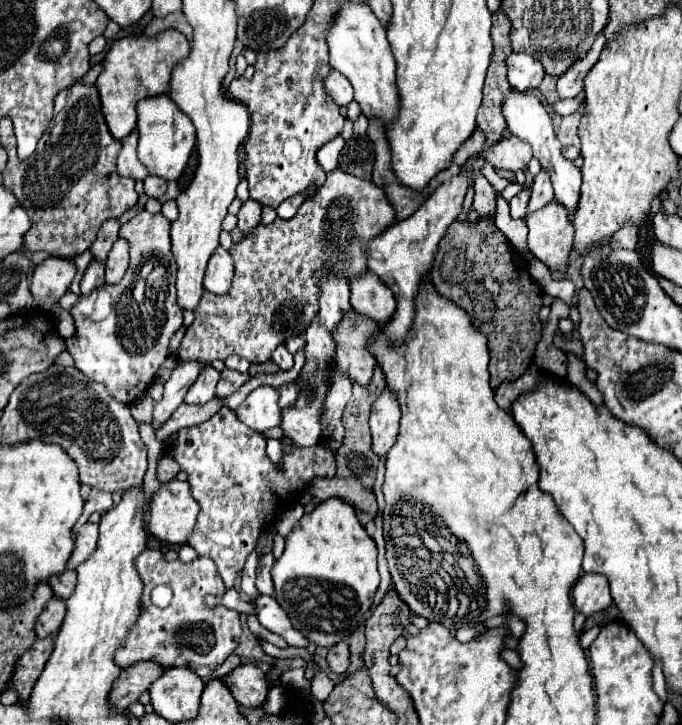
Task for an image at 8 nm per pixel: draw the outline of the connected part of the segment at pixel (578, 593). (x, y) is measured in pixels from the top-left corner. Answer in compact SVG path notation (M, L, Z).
M582 574L571 591L577 612L589 616L600 612L612 604L608 580L604 574Z

